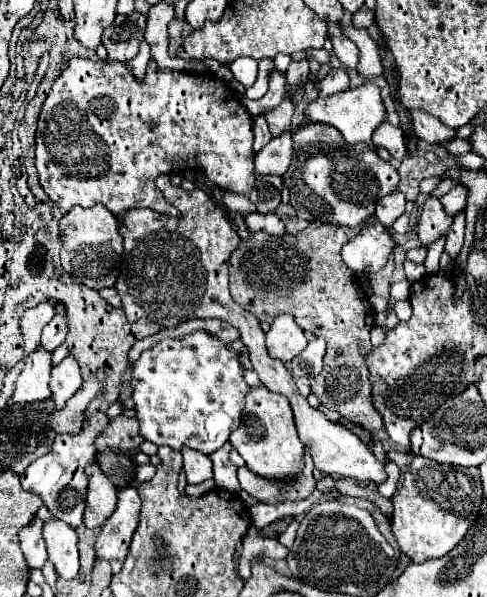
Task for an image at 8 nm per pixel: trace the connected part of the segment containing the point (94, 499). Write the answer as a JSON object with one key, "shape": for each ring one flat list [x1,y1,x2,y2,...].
{"shape":[[94,462,86,470,88,474,88,498,86,498,86,512,84,512,84,526,86,528,102,528,116,510,118,490,116,486,104,476,100,466]]}

